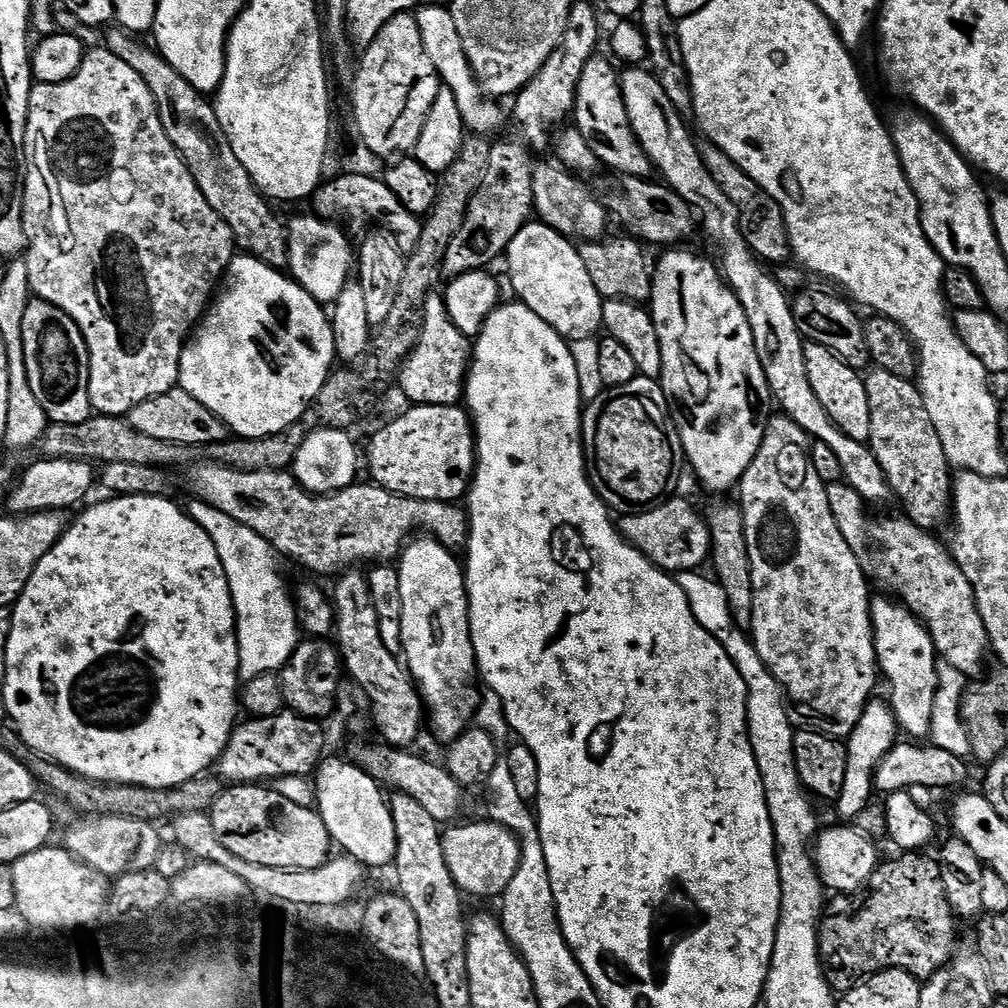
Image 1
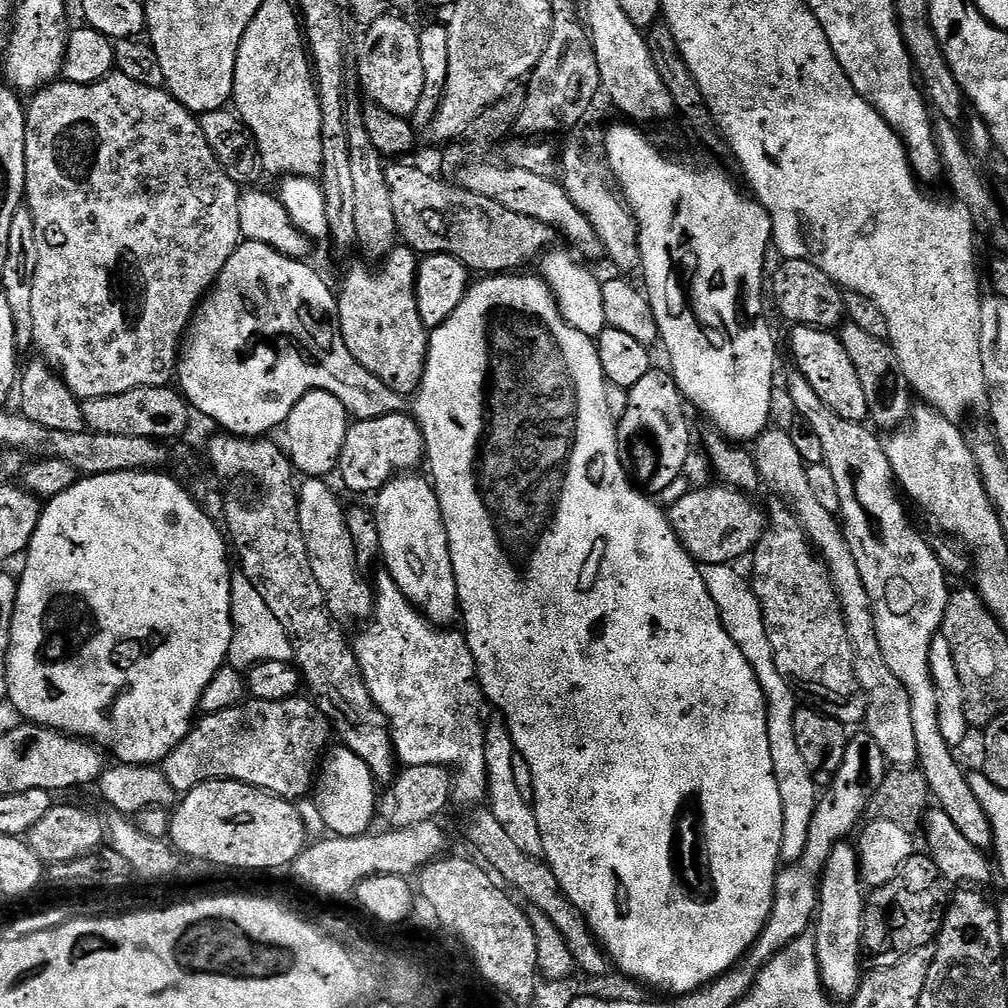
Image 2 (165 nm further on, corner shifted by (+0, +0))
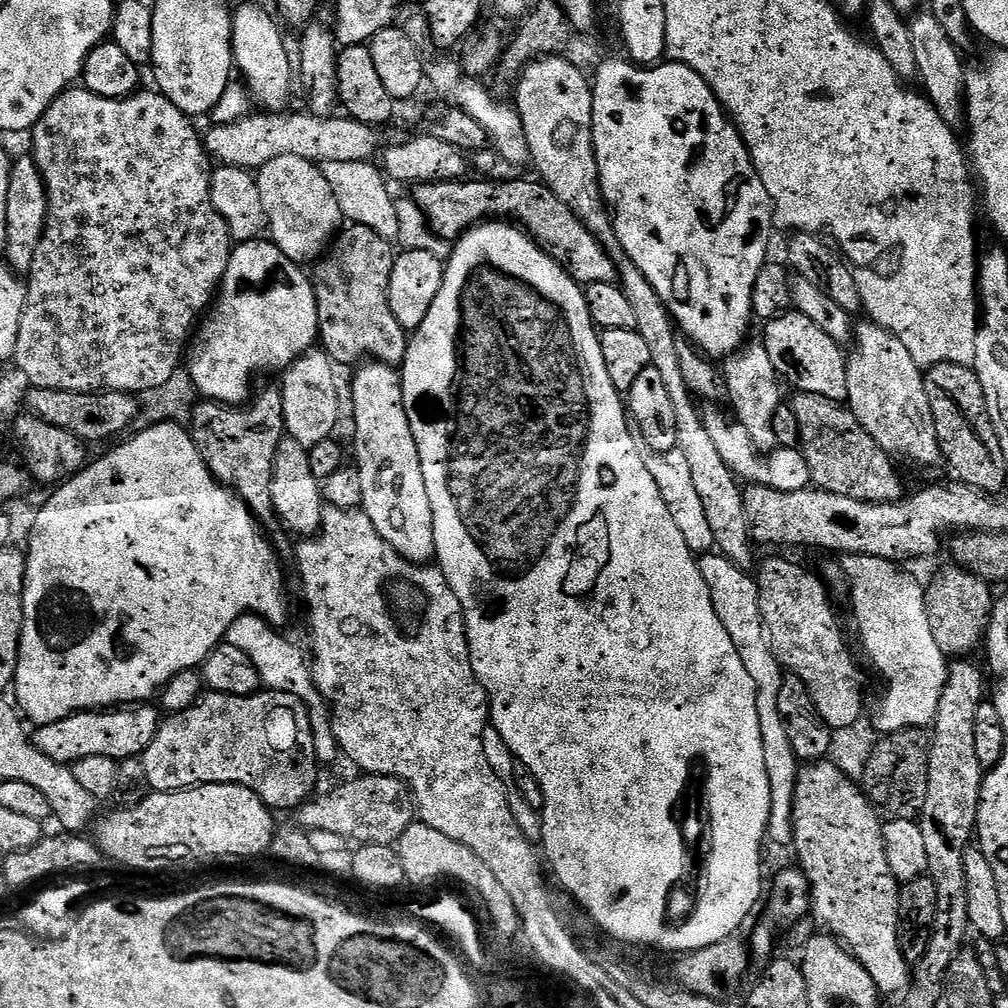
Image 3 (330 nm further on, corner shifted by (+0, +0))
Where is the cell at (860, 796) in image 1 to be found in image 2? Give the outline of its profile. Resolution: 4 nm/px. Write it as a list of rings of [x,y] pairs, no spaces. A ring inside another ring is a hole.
[[[848,843],[836,844],[834,850],[830,850],[830,858],[826,858],[826,866],[820,876],[820,902],[816,905],[814,917],[818,970],[824,988],[836,1002],[852,1000],[862,979],[860,948],[862,952],[866,888],[860,878],[857,845]]]

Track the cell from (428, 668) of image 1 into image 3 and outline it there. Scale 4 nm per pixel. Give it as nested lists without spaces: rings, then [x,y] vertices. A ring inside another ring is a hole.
[[[379,362],[369,363],[369,368],[364,368],[356,376],[356,389],[352,392],[352,400],[356,403],[356,459],[354,459],[355,468],[362,474],[362,510],[374,522],[374,530],[394,546],[394,550],[408,560],[414,560],[419,563],[431,561],[436,554],[436,543],[434,542],[434,518],[432,517],[432,507],[430,506],[430,494],[426,494],[426,478],[422,474],[422,462],[418,454],[418,446],[414,442],[414,434],[410,430],[408,415],[404,409],[404,395],[398,383],[398,372],[395,367],[385,366]],[[384,380],[385,388],[380,388],[380,383]]]

